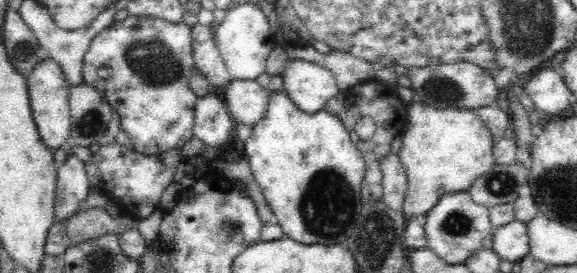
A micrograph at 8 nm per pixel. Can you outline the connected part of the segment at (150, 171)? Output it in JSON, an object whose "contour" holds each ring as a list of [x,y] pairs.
{"contour":[[[113,142],[102,145],[92,155],[91,161],[101,172],[101,189],[116,197],[124,209],[145,218],[158,208],[161,193],[173,181],[173,173],[176,168],[182,165],[186,159],[187,157],[183,156],[182,148],[145,155],[137,154],[135,150]]]}

